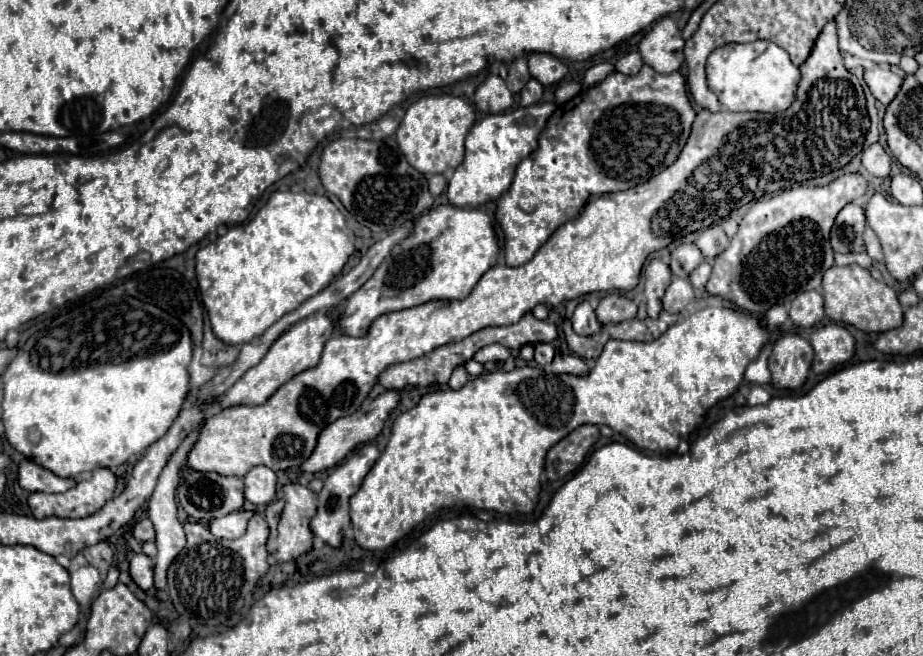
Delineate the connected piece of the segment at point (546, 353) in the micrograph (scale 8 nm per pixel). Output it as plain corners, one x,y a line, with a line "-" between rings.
535,344
535,362
545,366
553,360
553,346
551,344

